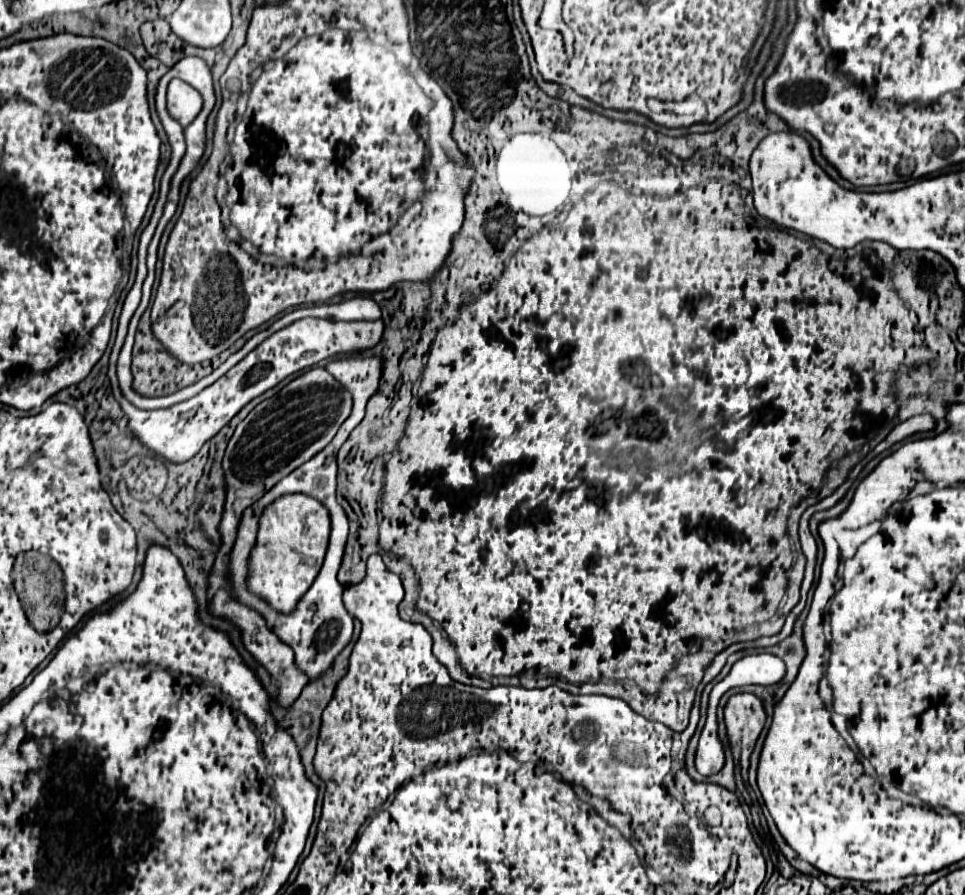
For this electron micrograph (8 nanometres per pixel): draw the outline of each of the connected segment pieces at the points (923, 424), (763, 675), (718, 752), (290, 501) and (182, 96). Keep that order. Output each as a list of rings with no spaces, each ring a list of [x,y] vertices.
[[[920,414],[920,416],[912,416],[912,418],[908,418],[908,420],[904,420],[904,422],[900,422],[900,424],[896,424],[894,428],[892,428],[892,432],[872,450],[872,454],[870,454],[870,458],[874,458],[874,456],[878,456],[880,452],[884,452],[884,450],[888,450],[890,446],[894,446],[896,442],[900,442],[900,440],[904,440],[904,438],[908,438],[908,436],[912,436],[912,434],[916,434],[916,432],[924,432],[924,430],[932,430],[934,428],[934,418],[930,416],[930,414]]]
[[[748,654],[744,658],[740,658],[732,670],[728,672],[728,676],[716,684],[714,688],[718,688],[718,700],[720,696],[736,686],[748,686],[748,684],[772,684],[782,680],[784,674],[784,662],[774,656],[774,654]]]
[[[710,706],[706,724],[704,724],[700,740],[698,740],[696,756],[694,756],[694,766],[702,776],[712,776],[712,774],[720,772],[720,768],[724,766],[724,750],[722,750],[716,730],[718,730],[716,706]]]
[[[284,494],[268,504],[258,522],[256,544],[248,558],[248,590],[258,594],[276,612],[290,614],[318,576],[330,534],[328,510],[306,494]]]
[[[172,78],[168,84],[166,106],[168,106],[168,114],[176,122],[180,122],[180,126],[188,126],[202,108],[202,96],[190,84]]]

